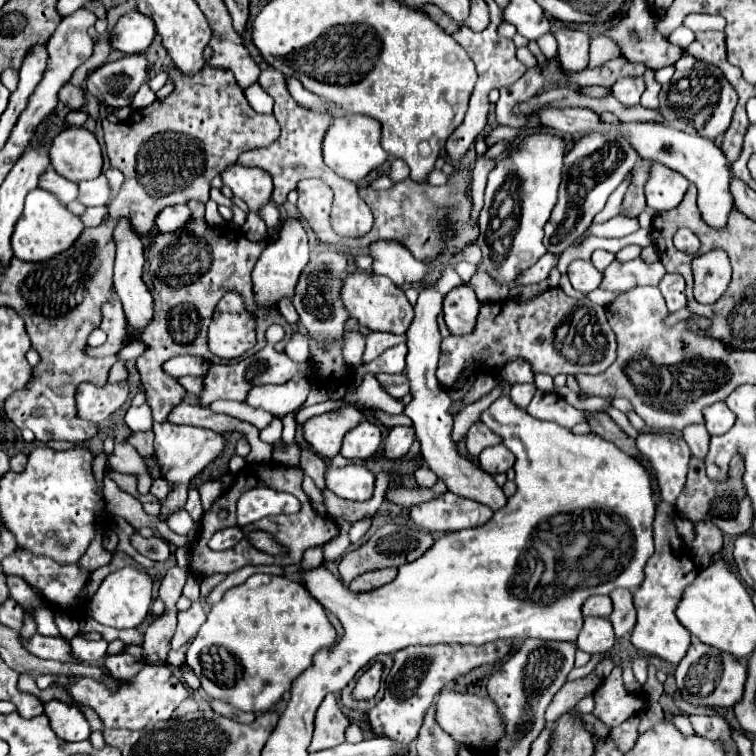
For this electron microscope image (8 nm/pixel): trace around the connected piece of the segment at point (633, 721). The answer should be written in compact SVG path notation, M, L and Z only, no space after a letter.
M633 716L629 720L625 720L621 726L613 728L613 732L609 732L609 740L615 742L619 752L629 752L635 746L637 740L637 726L639 726L639 716Z

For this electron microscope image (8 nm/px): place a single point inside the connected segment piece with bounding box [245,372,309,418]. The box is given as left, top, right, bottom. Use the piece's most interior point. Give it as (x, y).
(279, 400)

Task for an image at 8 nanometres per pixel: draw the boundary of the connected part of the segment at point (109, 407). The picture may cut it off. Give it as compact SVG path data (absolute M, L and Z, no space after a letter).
M127 378L121 382L107 382L105 386L95 386L91 382L79 384L76 390L77 412L83 420L103 422L115 414L129 398Z

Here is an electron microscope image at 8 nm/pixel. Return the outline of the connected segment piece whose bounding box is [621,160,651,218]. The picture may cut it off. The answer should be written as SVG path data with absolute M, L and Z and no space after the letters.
M641 160L639 166L633 172L633 182L623 198L623 216L637 218L645 210L645 196L643 196L643 186L645 186L645 176L649 174L649 160Z

